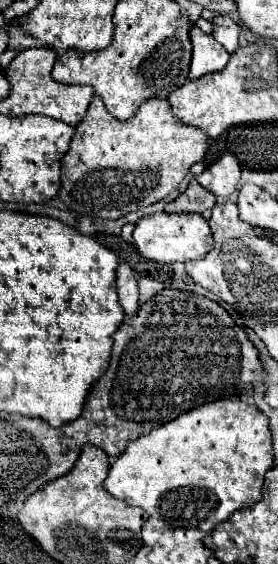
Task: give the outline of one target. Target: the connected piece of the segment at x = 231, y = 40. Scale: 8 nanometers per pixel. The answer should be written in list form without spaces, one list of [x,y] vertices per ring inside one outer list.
[[[218,18],[213,20],[213,32],[212,36],[232,54],[236,48],[238,48],[238,32],[240,32],[240,26],[228,18]]]

